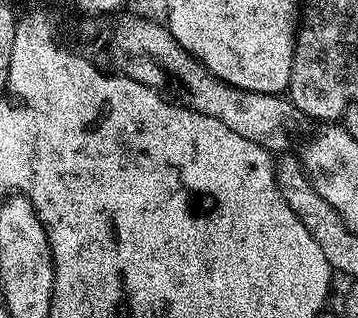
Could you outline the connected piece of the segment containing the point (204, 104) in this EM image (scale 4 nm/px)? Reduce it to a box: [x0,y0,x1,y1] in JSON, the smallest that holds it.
[107,16,294,155]

